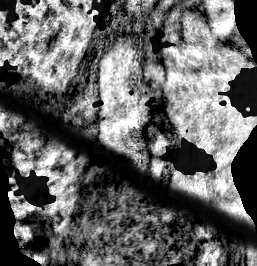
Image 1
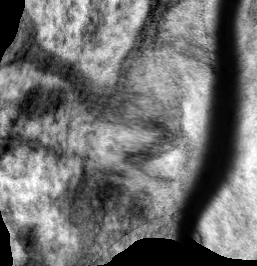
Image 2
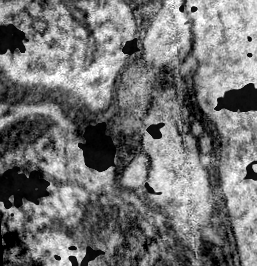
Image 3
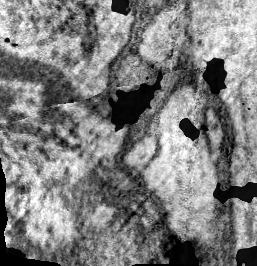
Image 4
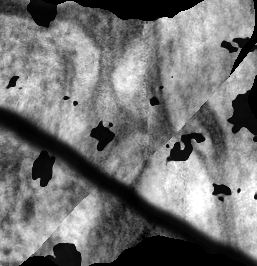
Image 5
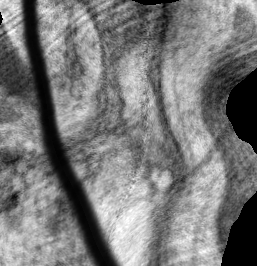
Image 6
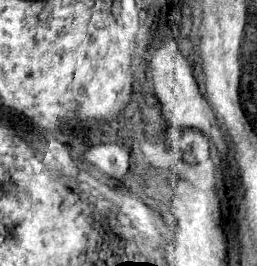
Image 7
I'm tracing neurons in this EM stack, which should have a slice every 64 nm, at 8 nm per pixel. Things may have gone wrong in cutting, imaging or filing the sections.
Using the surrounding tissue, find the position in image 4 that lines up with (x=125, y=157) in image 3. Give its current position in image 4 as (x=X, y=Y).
(x=141, y=131)

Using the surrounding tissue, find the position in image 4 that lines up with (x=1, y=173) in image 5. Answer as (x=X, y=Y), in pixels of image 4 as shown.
(x=24, y=150)

